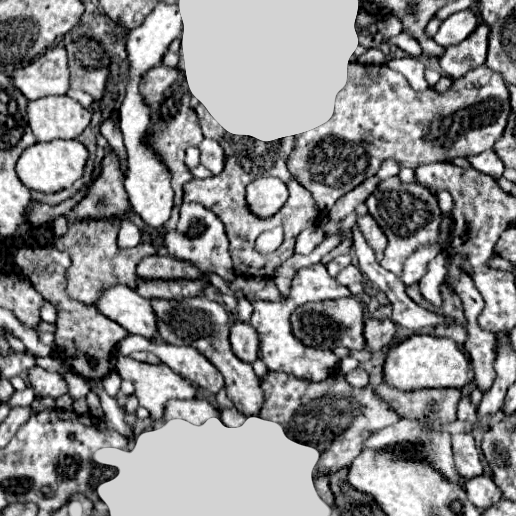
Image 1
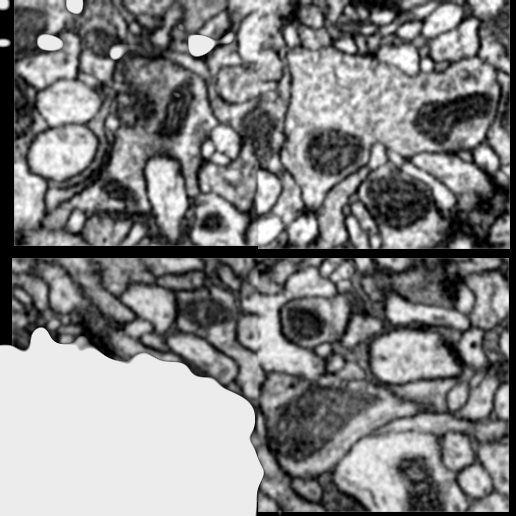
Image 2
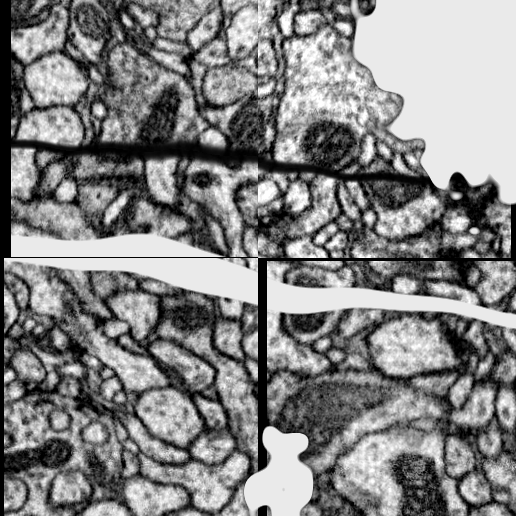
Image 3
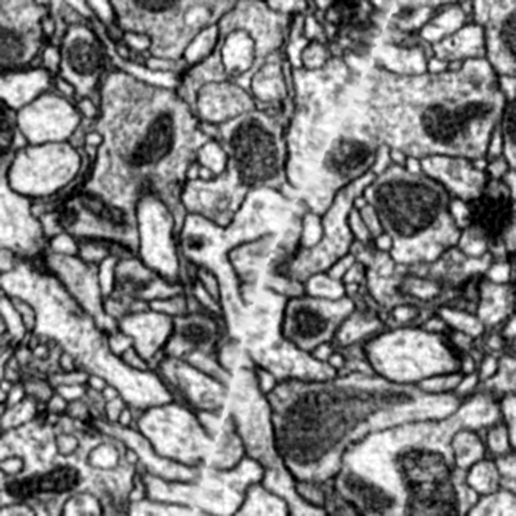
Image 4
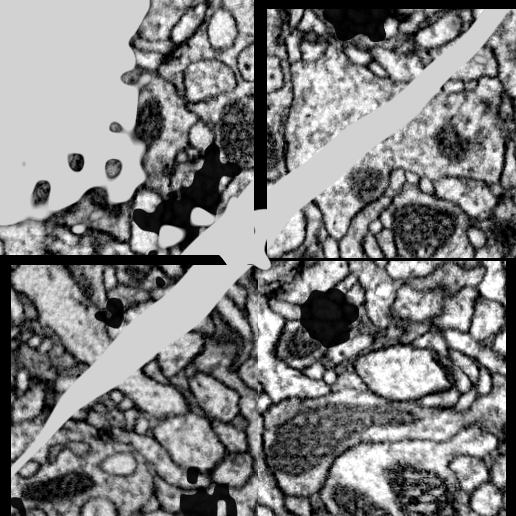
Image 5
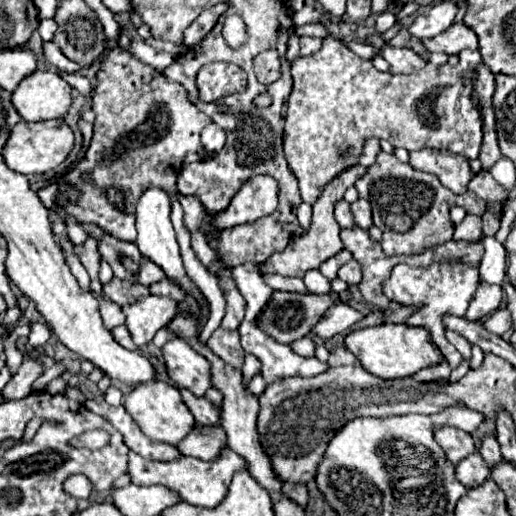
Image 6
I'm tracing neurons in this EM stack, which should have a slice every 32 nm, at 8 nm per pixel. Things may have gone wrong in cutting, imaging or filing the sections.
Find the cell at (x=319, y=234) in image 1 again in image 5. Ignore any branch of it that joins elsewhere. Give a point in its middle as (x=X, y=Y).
(x=332, y=250)

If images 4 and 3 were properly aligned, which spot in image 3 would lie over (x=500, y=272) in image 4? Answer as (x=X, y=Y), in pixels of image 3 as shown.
(x=484, y=247)

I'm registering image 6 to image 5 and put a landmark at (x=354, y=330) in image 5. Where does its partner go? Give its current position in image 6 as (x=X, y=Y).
(x=348, y=305)

